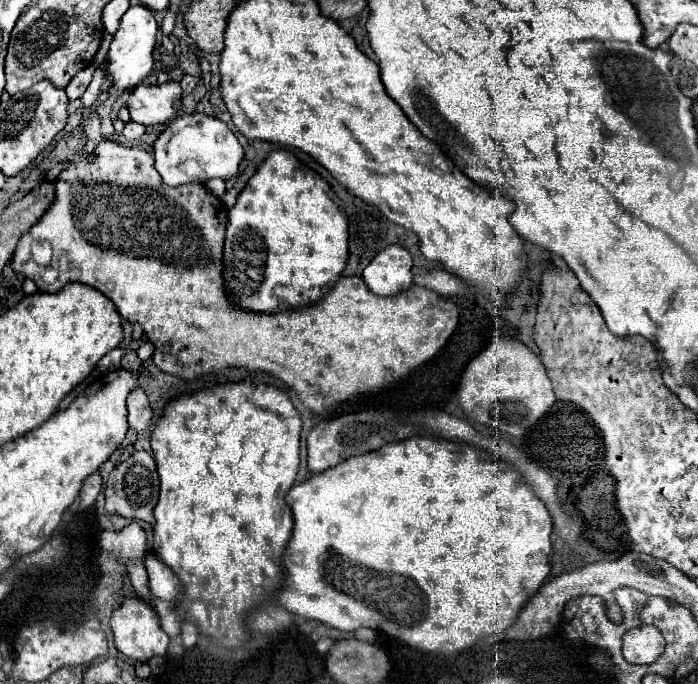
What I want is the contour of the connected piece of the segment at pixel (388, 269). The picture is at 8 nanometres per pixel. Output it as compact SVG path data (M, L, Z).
M390 244L364 268L362 278L376 296L394 296L412 286L412 256L404 246Z

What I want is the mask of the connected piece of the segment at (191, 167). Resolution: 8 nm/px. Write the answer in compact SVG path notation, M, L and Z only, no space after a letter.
M180 114L154 142L156 170L168 186L182 186L190 182L204 184L210 178L234 178L244 158L244 150L234 132L218 118L206 114Z

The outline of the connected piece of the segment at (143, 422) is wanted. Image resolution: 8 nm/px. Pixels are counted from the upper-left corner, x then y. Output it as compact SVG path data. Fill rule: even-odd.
M142 388L132 390L132 394L126 400L128 406L128 424L134 430L146 430L152 420L152 408L146 400L146 394Z

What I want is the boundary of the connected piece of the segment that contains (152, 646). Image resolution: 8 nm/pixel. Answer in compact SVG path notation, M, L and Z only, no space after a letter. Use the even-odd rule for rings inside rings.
M126 598L122 602L122 606L118 610L114 610L110 624L112 624L112 632L114 632L114 646L126 658L132 658L132 660L144 664L144 662L152 660L154 656L166 656L166 648L168 648L170 638L160 628L156 612L146 602L142 602L138 598Z

